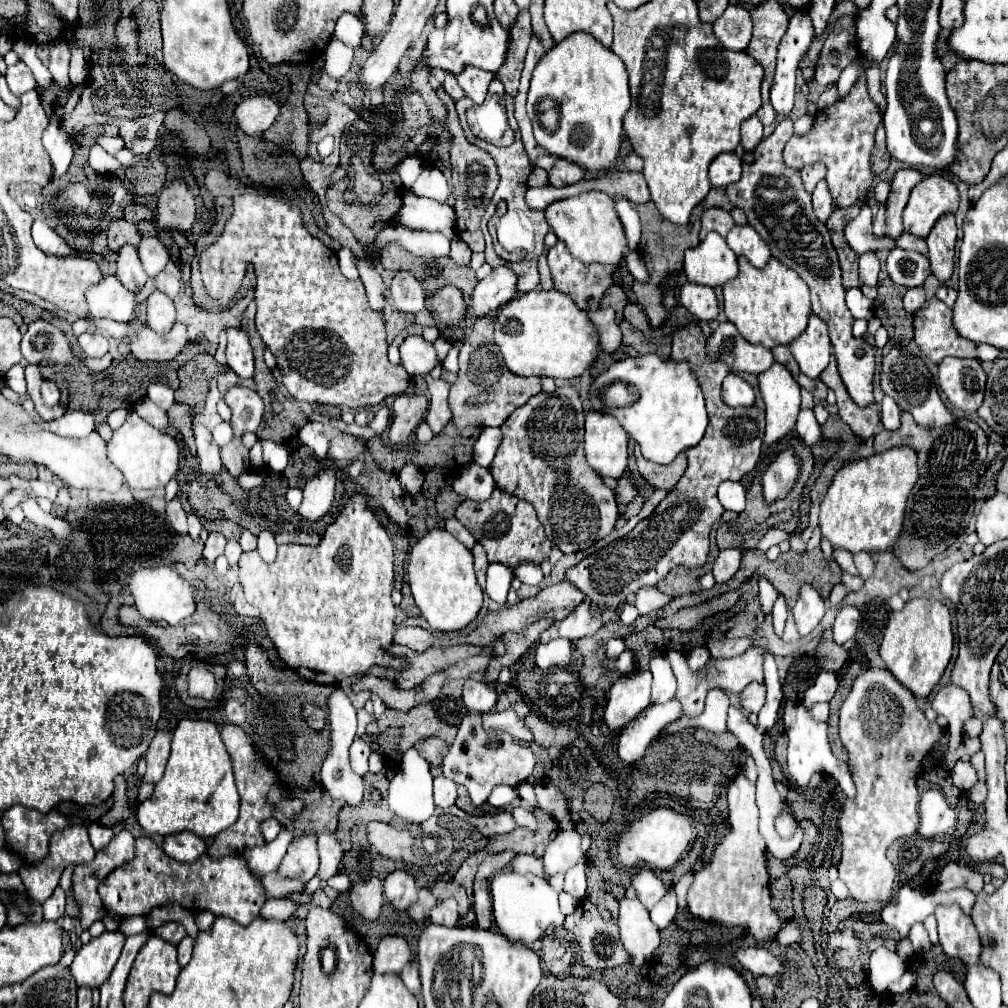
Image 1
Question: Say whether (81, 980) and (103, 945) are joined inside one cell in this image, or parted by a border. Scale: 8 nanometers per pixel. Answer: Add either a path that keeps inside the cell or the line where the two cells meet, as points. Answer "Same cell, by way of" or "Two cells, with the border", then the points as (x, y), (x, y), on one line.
Same cell, by way of (83, 978)

